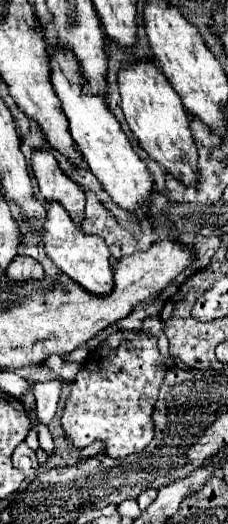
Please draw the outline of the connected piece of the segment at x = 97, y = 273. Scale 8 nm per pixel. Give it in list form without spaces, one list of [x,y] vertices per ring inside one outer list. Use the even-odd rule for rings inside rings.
[[[46,202],[46,218],[44,224],[40,224],[38,236],[42,240],[42,248],[48,254],[48,258],[72,280],[80,282],[82,288],[86,288],[92,294],[108,294],[114,288],[112,270],[110,270],[110,252],[108,246],[100,236],[90,236],[72,222],[68,212],[58,202]]]

